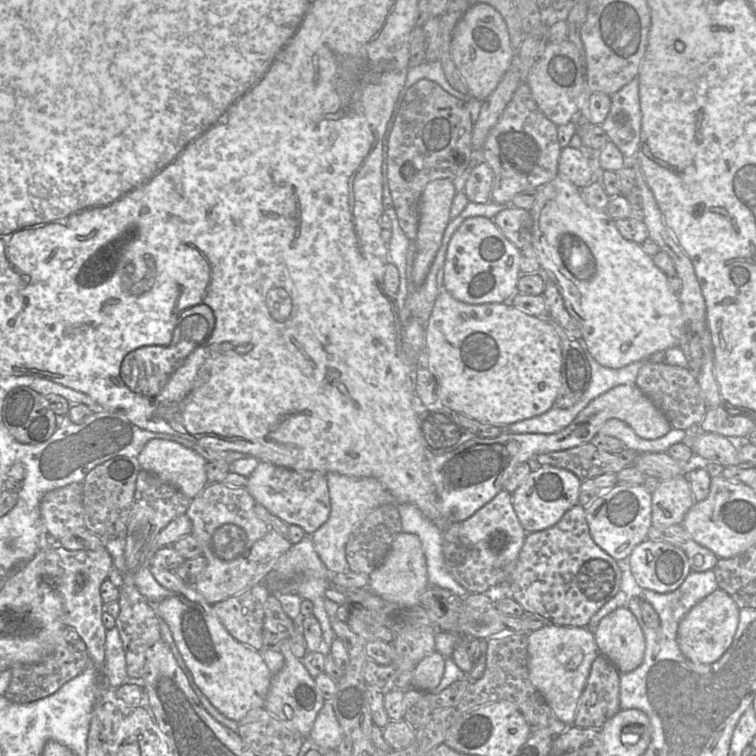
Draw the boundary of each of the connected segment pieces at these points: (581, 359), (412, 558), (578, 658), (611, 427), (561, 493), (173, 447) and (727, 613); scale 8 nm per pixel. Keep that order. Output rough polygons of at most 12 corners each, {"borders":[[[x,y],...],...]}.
{"borders":[[[550,316],[561,348],[561,387],[554,407],[576,404],[591,380],[588,355]],[[400,532],[368,588],[413,606],[428,586],[419,537]],[[585,627],[528,634],[528,671],[554,715],[573,725],[599,655]],[[618,419],[607,420],[598,435],[622,441],[638,453],[666,452],[687,441],[687,432],[671,429],[665,436],[639,437]],[[543,465],[511,493],[526,533],[577,505],[581,482]],[[152,439],[143,471],[191,500],[208,484],[208,462],[181,444]],[[722,589],[678,626],[682,654],[712,664],[730,647],[740,608]]]}

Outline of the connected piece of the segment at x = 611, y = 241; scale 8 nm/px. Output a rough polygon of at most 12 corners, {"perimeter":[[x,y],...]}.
{"perimeter":[[558,175],[531,247],[599,364],[681,345],[679,295]]}

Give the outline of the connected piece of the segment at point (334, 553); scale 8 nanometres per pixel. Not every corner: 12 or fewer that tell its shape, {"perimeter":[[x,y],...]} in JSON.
{"perimeter":[[326,474],[331,511],[311,537],[335,574],[373,509],[399,502],[373,477]]}

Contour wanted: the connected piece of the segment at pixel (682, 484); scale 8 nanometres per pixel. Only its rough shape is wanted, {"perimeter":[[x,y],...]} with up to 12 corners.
{"perimeter":[[685,476],[651,495],[655,526],[681,525],[695,503]]}

